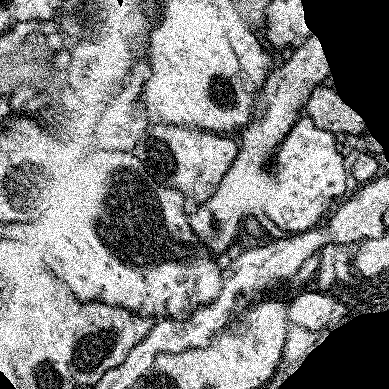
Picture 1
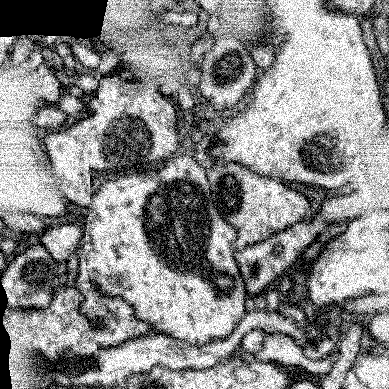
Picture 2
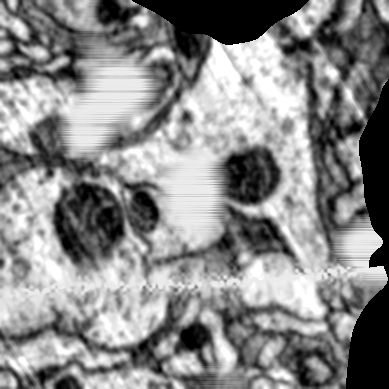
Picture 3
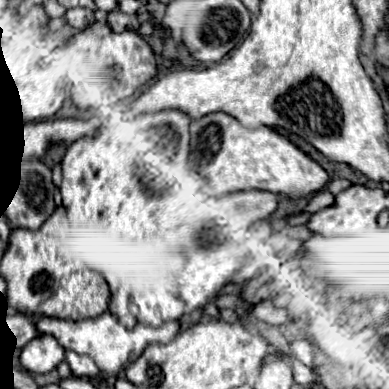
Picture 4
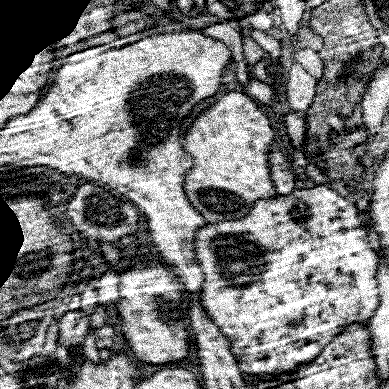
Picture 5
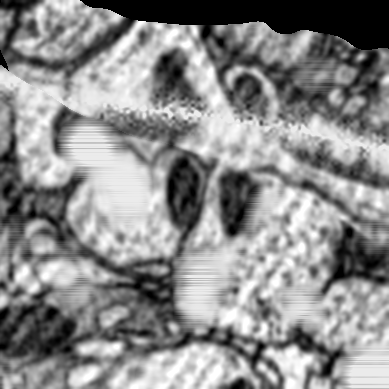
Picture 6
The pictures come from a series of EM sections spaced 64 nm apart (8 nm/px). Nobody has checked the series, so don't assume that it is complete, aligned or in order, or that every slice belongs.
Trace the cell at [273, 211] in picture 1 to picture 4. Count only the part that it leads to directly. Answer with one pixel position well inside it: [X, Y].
[355, 216]

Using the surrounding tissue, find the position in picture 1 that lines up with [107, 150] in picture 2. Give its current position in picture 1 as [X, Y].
[20, 203]

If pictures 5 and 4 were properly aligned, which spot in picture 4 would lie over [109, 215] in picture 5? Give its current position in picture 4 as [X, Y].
[210, 37]

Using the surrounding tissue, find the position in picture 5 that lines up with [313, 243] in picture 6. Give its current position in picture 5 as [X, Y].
[279, 341]

